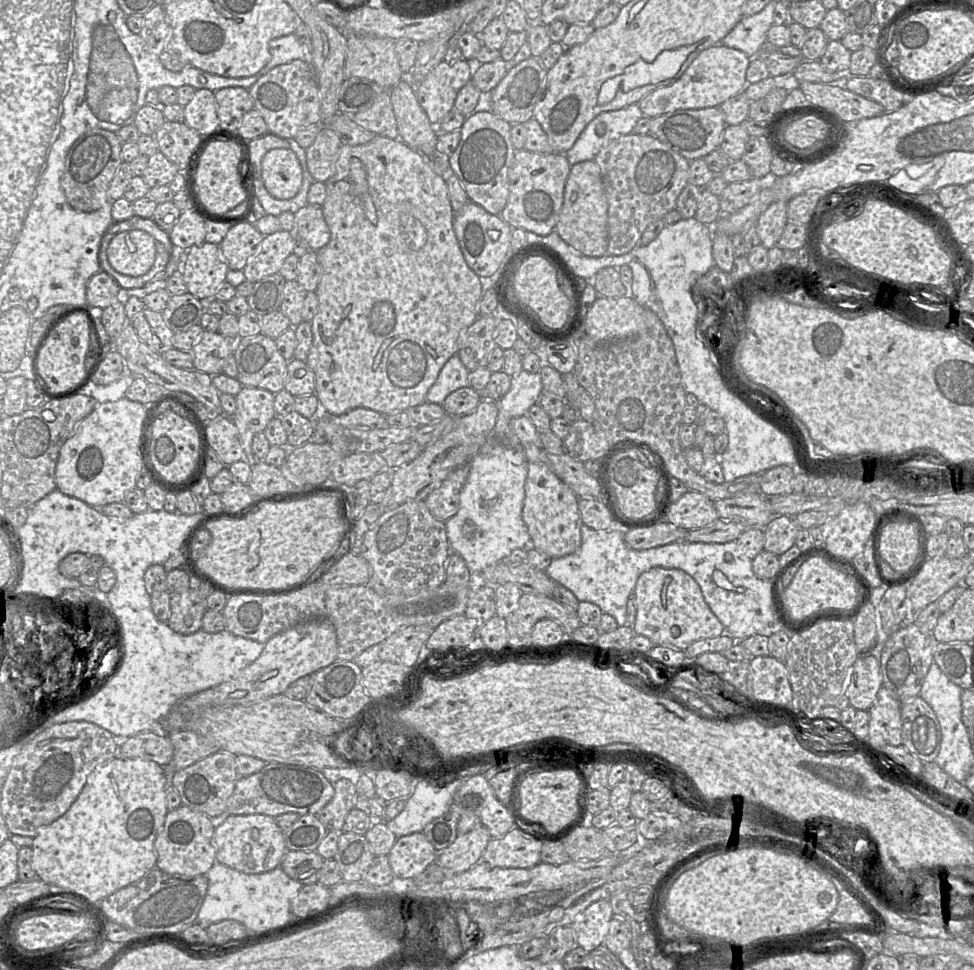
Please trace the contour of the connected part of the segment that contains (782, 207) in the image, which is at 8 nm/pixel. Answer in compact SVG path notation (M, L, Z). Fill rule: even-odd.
M778 201L772 203L757 219L756 229L761 244L767 249L778 244L788 223L788 202Z

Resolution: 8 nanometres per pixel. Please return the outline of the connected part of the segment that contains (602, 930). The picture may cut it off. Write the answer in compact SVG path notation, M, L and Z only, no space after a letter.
M598 900L590 904L572 924L578 946L592 951L604 945L613 917L609 900Z

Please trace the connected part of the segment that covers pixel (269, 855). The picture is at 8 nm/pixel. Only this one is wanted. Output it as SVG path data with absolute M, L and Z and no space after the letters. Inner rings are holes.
M264 814L229 815L215 828L216 861L246 874L271 871L280 866L287 852L284 832L274 817Z

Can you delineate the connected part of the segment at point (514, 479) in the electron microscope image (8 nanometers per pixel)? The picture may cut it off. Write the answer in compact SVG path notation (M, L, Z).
M495 445L488 454L476 454L460 493L459 510L445 522L451 552L459 554L479 579L487 567L501 562L515 549L528 548L531 537L522 518L528 461L523 449Z

